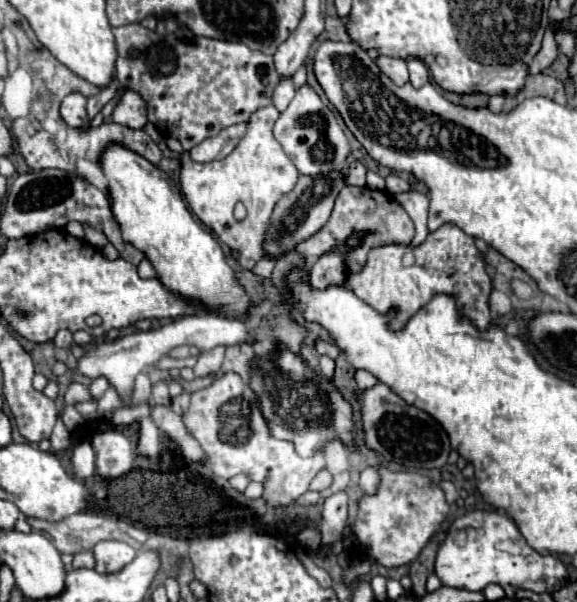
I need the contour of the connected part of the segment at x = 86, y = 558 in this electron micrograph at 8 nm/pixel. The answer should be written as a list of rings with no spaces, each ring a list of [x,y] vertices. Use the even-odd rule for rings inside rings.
[[[81,551],[81,553],[77,553],[75,555],[75,559],[73,559],[73,567],[77,569],[77,567],[87,567],[87,569],[91,569],[91,567],[95,567],[95,555],[93,555],[93,551]]]

